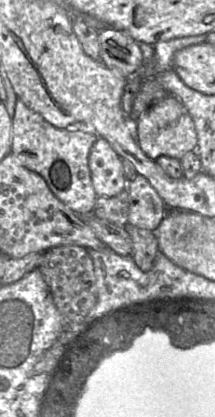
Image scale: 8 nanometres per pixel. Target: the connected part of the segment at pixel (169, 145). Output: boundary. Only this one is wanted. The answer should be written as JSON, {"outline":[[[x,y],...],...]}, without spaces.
{"outline":[[[168,95],[156,102],[141,115],[138,119],[137,135],[141,149],[152,160],[164,155],[181,160],[187,152],[196,150],[198,145],[195,123],[175,95]]]}

